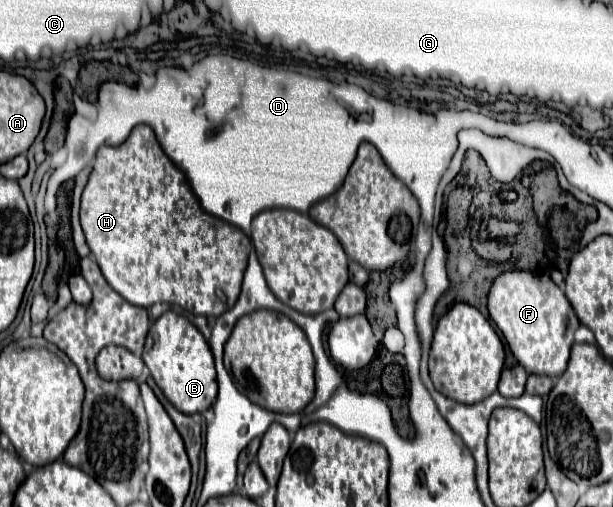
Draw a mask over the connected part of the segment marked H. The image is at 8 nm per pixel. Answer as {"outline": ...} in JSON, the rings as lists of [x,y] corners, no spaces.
{"outline":[[[138,125],[132,129],[130,137],[118,145],[118,147],[100,147],[98,153],[96,153],[96,161],[94,161],[94,167],[92,167],[92,173],[88,177],[88,183],[82,191],[82,203],[80,203],[80,225],[82,225],[82,231],[84,231],[84,237],[86,237],[86,243],[96,259],[96,263],[100,265],[100,271],[102,275],[106,277],[108,285],[120,293],[128,303],[132,305],[138,305],[138,307],[152,307],[154,303],[170,303],[170,305],[178,305],[182,309],[186,309],[188,313],[192,315],[204,315],[204,317],[220,317],[224,311],[228,311],[238,295],[240,295],[240,285],[242,285],[242,275],[244,275],[244,269],[246,269],[246,261],[248,261],[248,255],[250,255],[250,249],[252,249],[252,243],[250,239],[234,225],[218,219],[218,217],[212,217],[208,213],[202,211],[196,195],[192,193],[184,173],[174,165],[170,163],[170,159],[164,155],[164,151],[160,149],[156,137],[154,137],[154,131],[148,127],[148,125]]]}

